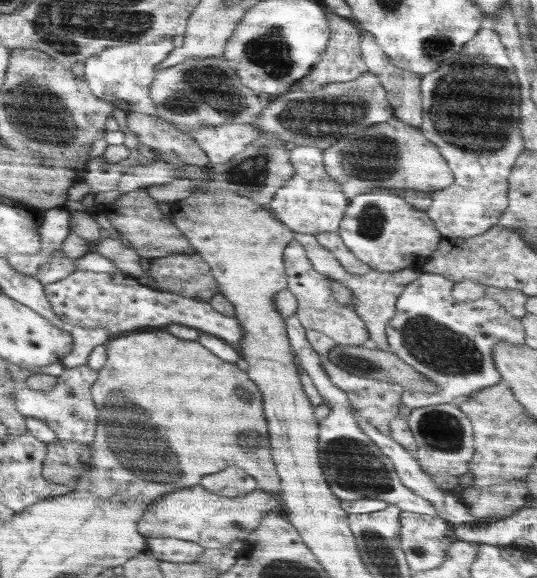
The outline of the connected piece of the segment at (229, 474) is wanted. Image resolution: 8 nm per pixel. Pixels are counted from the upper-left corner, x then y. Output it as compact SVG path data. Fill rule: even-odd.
M229 466L213 473L213 475L205 475L200 484L209 491L227 499L235 499L235 497L243 497L247 493L252 492L256 487L257 480L248 474L243 468L237 466Z

